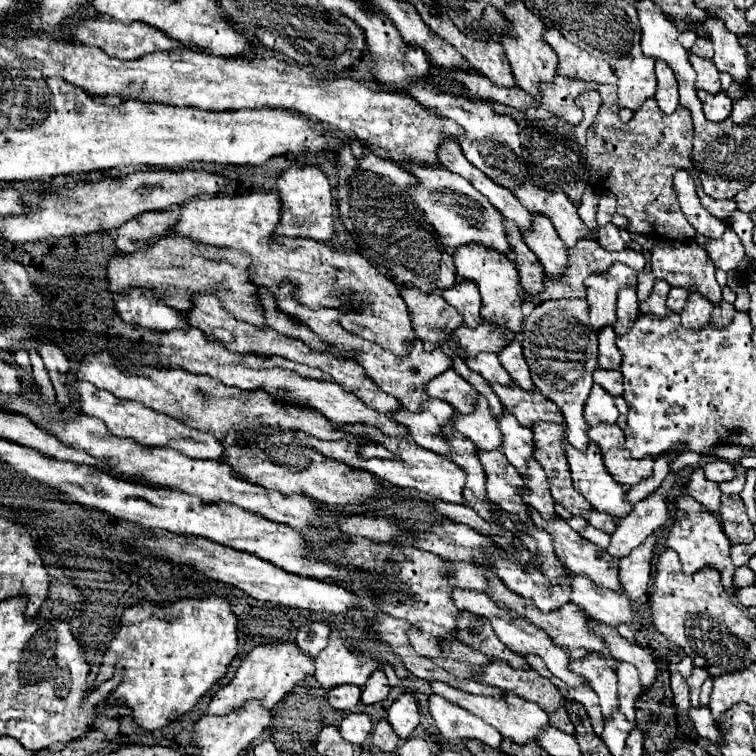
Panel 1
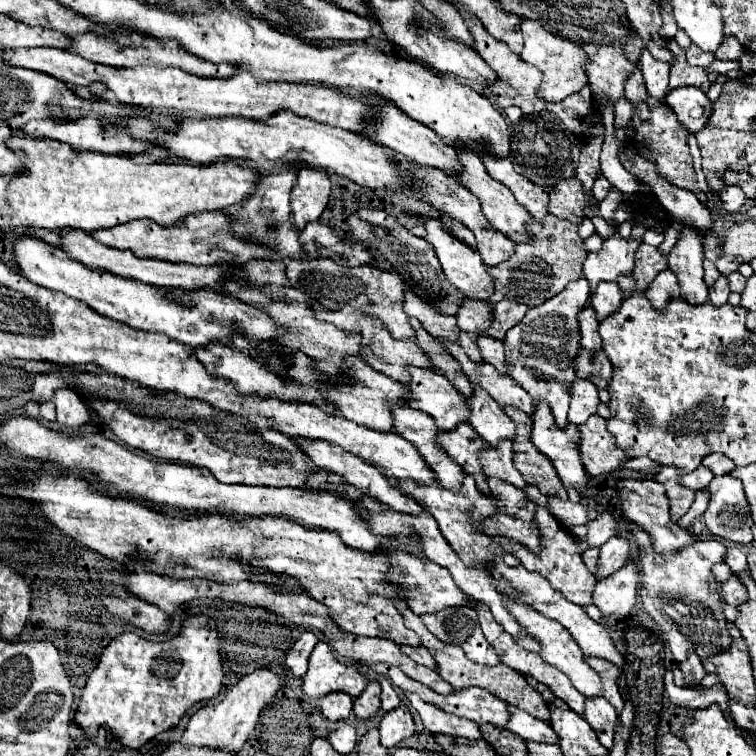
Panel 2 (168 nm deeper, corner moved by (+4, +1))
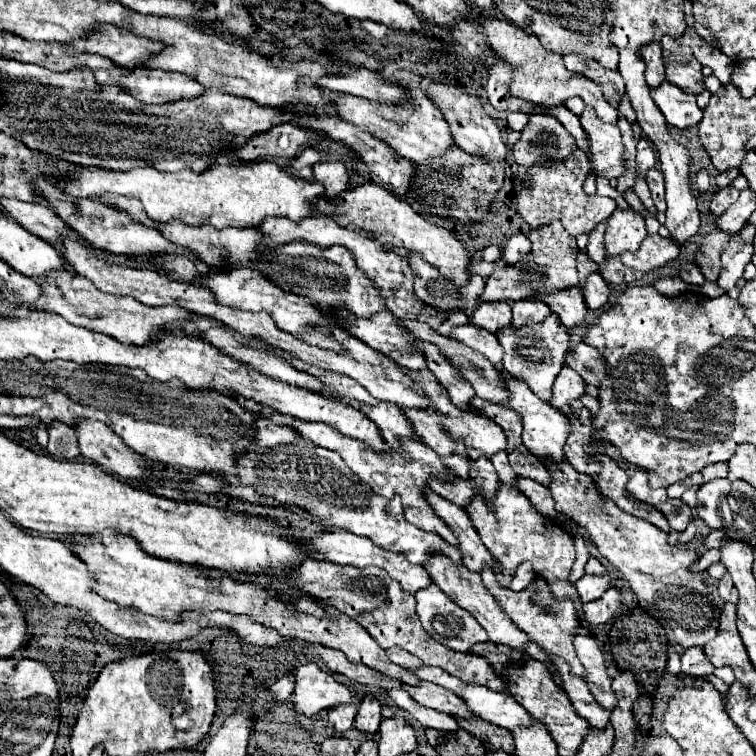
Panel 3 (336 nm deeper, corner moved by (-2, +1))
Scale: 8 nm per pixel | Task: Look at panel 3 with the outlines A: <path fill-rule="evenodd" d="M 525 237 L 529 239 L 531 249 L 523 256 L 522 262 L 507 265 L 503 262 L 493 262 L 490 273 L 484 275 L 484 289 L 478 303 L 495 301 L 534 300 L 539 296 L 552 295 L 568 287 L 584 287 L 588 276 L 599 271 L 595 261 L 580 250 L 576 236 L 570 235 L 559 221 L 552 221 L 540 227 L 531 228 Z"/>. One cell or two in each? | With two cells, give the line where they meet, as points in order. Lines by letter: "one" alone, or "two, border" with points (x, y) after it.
A: two, border (579, 249), (575, 258), (578, 285)

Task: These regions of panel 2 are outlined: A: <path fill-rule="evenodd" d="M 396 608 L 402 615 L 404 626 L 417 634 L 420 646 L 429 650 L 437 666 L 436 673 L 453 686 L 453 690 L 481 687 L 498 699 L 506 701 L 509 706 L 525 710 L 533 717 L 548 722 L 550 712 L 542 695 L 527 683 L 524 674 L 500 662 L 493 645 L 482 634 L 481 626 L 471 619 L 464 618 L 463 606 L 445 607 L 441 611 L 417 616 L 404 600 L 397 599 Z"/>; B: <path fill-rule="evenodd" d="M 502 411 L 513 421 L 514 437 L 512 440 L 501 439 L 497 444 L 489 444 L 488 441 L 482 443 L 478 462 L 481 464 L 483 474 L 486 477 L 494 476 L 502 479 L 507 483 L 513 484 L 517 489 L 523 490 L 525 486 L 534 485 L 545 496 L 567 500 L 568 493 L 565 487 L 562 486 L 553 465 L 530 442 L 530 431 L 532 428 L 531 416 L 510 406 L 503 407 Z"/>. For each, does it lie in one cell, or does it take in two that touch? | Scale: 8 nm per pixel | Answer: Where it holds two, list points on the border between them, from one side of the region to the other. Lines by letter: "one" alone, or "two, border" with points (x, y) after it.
A: two, border (421, 616), (430, 632), (443, 642), (457, 645), (475, 662), (493, 665), (499, 661)
B: two, border (512, 440), (512, 464), (528, 484)

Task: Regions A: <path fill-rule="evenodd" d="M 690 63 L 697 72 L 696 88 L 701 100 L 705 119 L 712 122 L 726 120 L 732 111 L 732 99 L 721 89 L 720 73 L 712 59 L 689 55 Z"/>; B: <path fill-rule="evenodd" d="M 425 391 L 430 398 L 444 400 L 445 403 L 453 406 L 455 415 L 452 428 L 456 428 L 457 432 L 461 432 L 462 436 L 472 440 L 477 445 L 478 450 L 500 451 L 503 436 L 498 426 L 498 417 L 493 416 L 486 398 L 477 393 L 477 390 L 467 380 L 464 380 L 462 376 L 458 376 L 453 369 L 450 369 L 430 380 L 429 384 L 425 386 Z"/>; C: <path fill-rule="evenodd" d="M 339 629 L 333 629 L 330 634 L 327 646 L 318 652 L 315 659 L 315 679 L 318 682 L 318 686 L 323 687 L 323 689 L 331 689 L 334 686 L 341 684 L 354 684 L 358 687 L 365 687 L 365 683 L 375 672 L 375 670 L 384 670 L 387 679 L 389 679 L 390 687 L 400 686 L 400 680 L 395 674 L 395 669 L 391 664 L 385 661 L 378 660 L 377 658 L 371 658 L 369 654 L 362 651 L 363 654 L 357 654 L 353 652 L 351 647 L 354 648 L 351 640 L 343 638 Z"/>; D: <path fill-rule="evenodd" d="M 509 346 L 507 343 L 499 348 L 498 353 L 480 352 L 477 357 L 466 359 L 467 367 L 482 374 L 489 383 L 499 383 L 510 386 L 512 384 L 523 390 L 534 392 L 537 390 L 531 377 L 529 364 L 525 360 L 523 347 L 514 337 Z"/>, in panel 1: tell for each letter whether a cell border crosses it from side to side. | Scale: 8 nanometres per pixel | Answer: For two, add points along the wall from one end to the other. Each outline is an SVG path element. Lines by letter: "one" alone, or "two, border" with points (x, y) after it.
A: two, border (698, 90), (704, 89), (710, 93), (721, 91)
B: two, border (480, 395), (476, 399), (475, 409), (471, 413), (455, 413)
C: one
D: two, border (498, 353), (497, 357), (500, 364), (513, 383)

